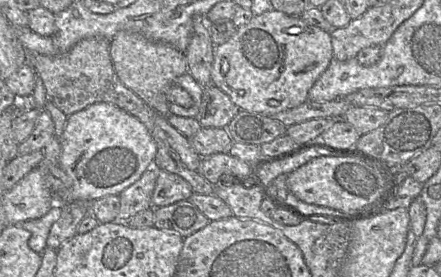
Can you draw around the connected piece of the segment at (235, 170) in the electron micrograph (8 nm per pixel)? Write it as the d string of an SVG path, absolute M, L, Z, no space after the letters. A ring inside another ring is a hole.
M216 153L202 158L198 172L215 186L223 175L243 181L254 166L229 153Z

